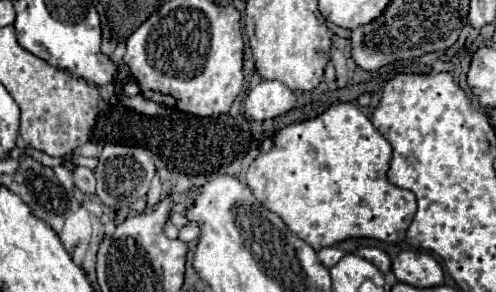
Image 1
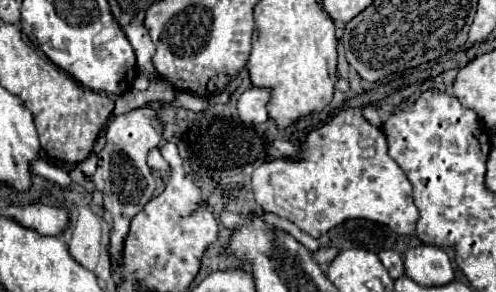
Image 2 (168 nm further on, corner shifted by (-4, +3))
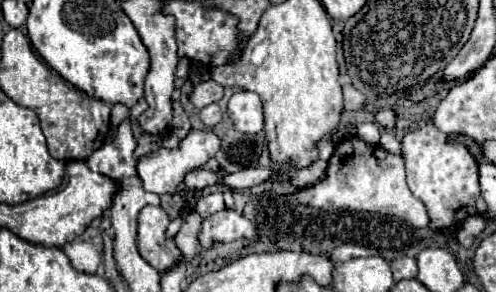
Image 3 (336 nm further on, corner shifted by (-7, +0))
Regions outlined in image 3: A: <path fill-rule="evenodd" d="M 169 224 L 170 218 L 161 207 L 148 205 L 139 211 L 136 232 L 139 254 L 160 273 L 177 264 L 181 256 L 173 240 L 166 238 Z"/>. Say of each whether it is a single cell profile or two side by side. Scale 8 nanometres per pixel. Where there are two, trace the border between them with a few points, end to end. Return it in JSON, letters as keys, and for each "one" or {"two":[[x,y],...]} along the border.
{"A":"one"}

